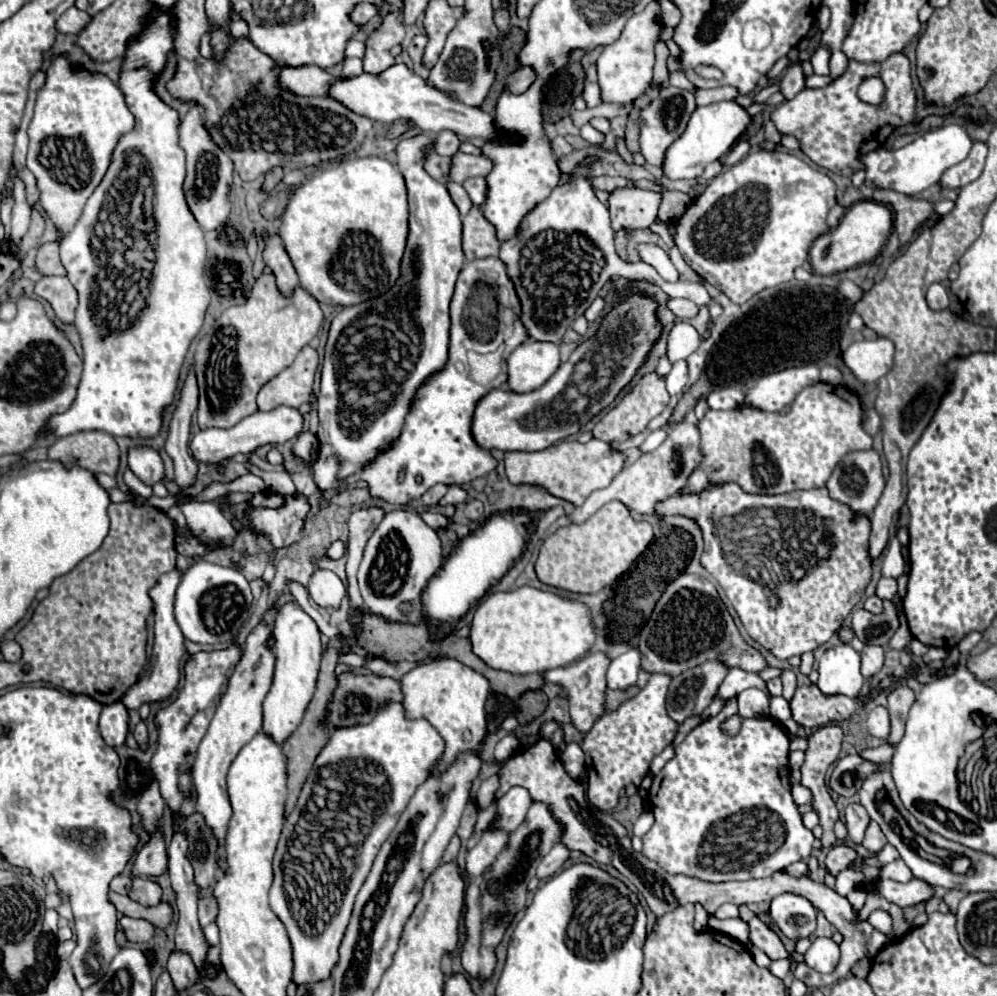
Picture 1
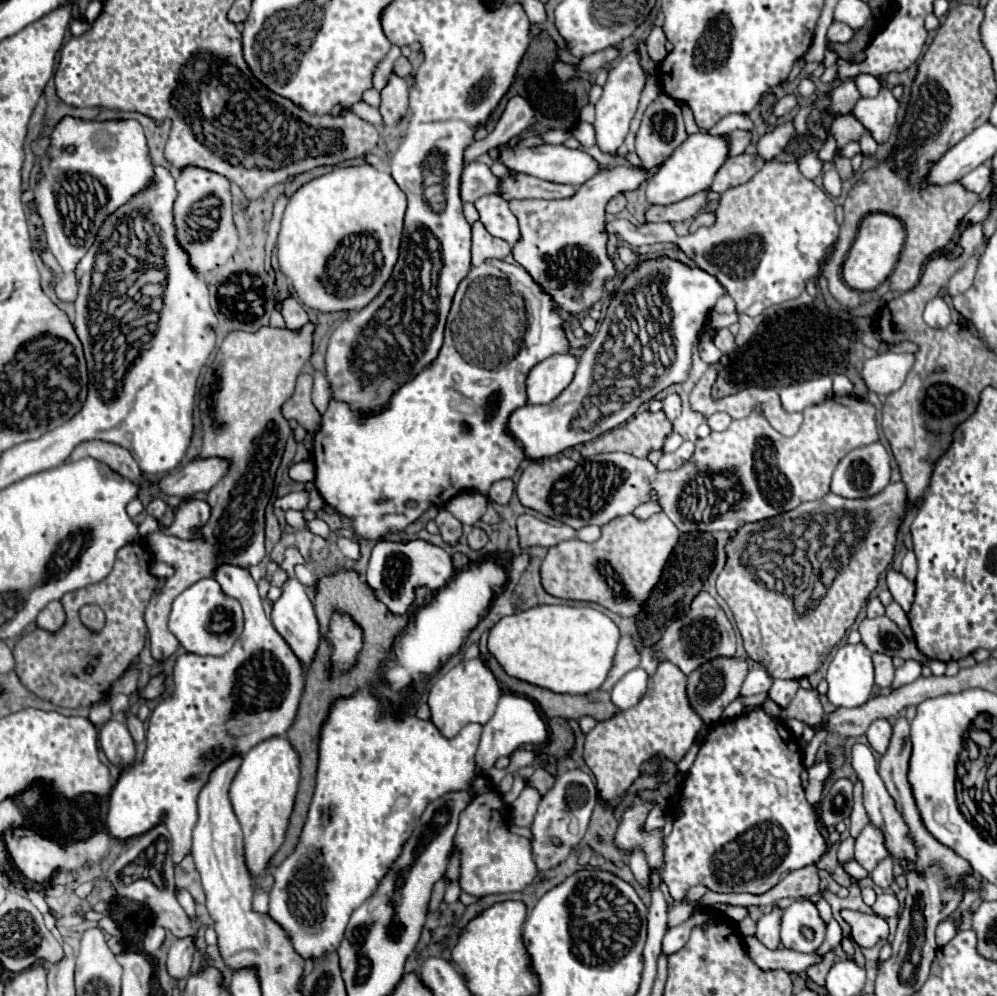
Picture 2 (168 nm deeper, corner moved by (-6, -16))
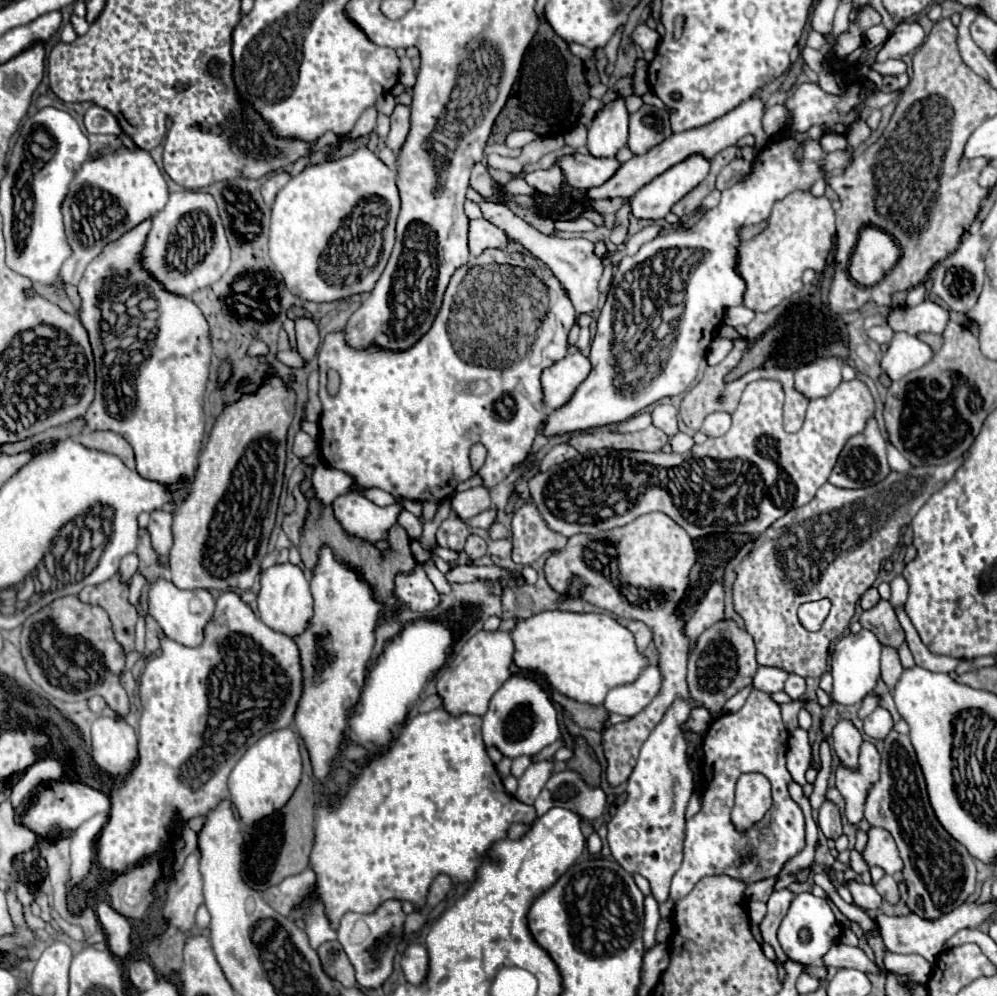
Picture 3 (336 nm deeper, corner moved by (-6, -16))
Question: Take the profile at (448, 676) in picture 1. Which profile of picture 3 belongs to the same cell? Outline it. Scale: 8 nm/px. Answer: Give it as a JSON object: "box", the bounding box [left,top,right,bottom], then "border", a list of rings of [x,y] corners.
{"box":[437,632,513,716],"border":[[[477,632],[469,642],[461,648],[457,658],[451,662],[455,668],[445,666],[437,678],[437,694],[443,700],[443,708],[451,716],[473,714],[485,716],[485,708],[489,708],[489,700],[493,692],[501,688],[501,684],[511,676],[513,662],[513,640],[509,632]]]}

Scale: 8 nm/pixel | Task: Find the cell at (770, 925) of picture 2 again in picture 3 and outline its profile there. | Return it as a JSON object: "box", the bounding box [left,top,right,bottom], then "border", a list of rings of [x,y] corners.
{"box":[759,890,793,962],"border":[[[777,890],[777,892],[773,892],[771,898],[769,898],[769,902],[767,902],[767,914],[765,914],[765,918],[763,918],[761,926],[759,926],[763,942],[771,944],[775,948],[775,952],[779,956],[779,962],[785,960],[785,954],[783,954],[781,946],[779,946],[777,931],[783,920],[783,916],[787,914],[787,908],[789,908],[791,900],[793,900],[793,894],[789,890]]]}

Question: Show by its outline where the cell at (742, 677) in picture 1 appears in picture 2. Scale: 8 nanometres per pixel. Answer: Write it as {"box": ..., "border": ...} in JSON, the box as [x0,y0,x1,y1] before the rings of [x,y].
{"box":[741,668,773,696],"border":[[[755,668],[747,674],[747,678],[741,686],[741,696],[753,696],[759,692],[769,692],[771,684],[773,684],[773,678],[767,674],[767,670]]]}

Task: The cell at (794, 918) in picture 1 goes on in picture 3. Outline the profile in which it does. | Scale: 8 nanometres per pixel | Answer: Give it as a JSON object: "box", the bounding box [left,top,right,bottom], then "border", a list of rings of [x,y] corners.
{"box":[779,892,841,980],"border":[[[803,892],[793,898],[789,912],[785,914],[781,926],[779,926],[779,944],[785,950],[785,954],[793,960],[799,960],[807,964],[807,972],[819,980],[825,978],[825,966],[821,964],[821,956],[831,948],[833,942],[841,936],[841,926],[835,920],[835,914],[827,900],[813,896],[811,892]]]}

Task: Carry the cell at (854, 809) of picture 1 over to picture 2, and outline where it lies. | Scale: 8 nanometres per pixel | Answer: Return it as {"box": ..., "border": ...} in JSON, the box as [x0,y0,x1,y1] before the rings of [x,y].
{"box":[855,824,889,872],"border":[[[867,824],[855,842],[855,860],[867,870],[873,872],[875,866],[889,858],[889,850],[885,848],[885,840],[881,830],[875,824]]]}

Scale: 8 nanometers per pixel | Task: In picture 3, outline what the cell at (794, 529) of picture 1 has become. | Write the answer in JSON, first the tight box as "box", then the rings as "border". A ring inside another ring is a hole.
{"box":[733,458,963,678],"border":[[[957,458],[943,466],[919,466],[911,468],[905,474],[891,472],[883,482],[861,490],[845,490],[825,484],[807,506],[791,510],[789,514],[773,522],[763,534],[759,534],[757,544],[753,544],[753,552],[749,552],[749,556],[745,556],[745,560],[735,568],[737,578],[733,582],[733,606],[735,612],[743,618],[745,630],[755,642],[757,662],[761,666],[781,668],[789,674],[797,674],[803,678],[819,678],[827,670],[831,640],[839,638],[849,626],[855,614],[857,600],[867,588],[873,586],[883,560],[893,554],[893,548],[897,546],[901,536],[901,526],[913,520],[913,516],[929,500],[929,496],[941,490],[953,478],[961,462],[963,458]],[[859,500],[871,500],[873,504],[853,504]],[[823,598],[831,600],[829,616],[825,618],[821,630],[809,632],[797,620],[797,608],[803,602]]]}

